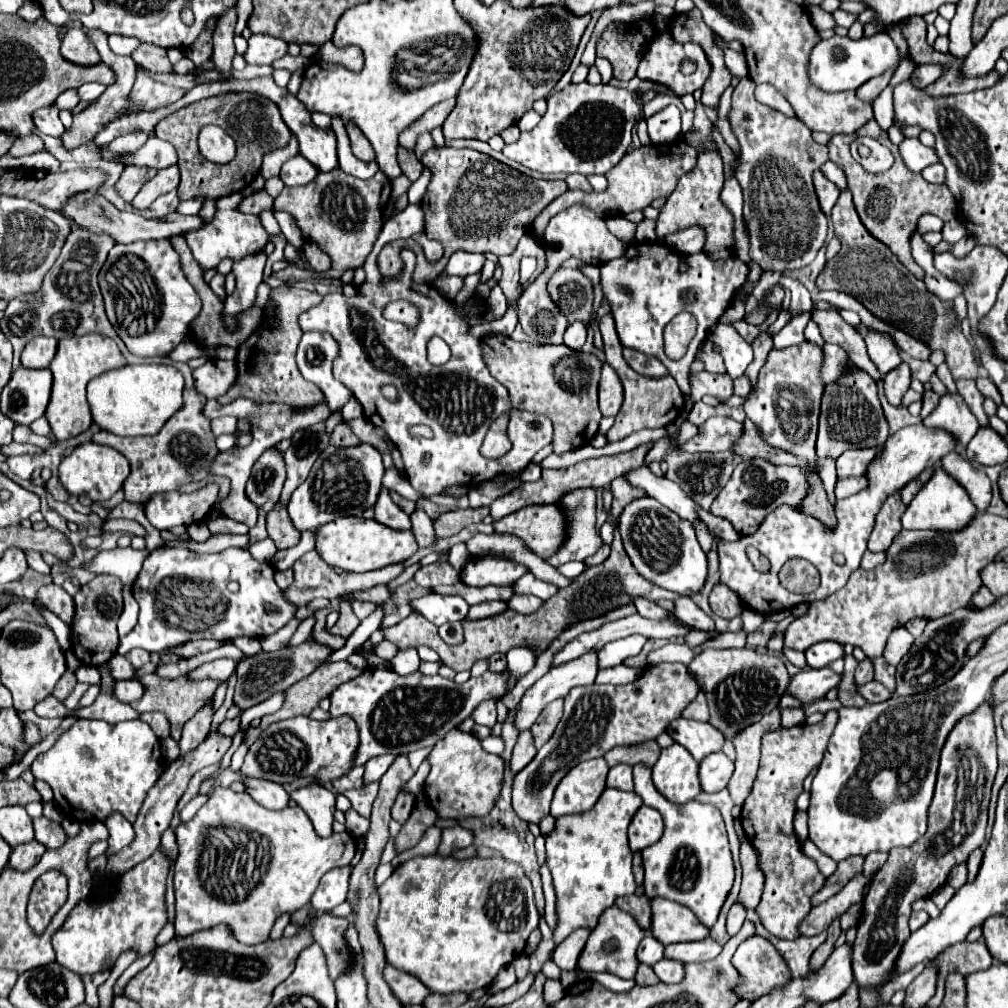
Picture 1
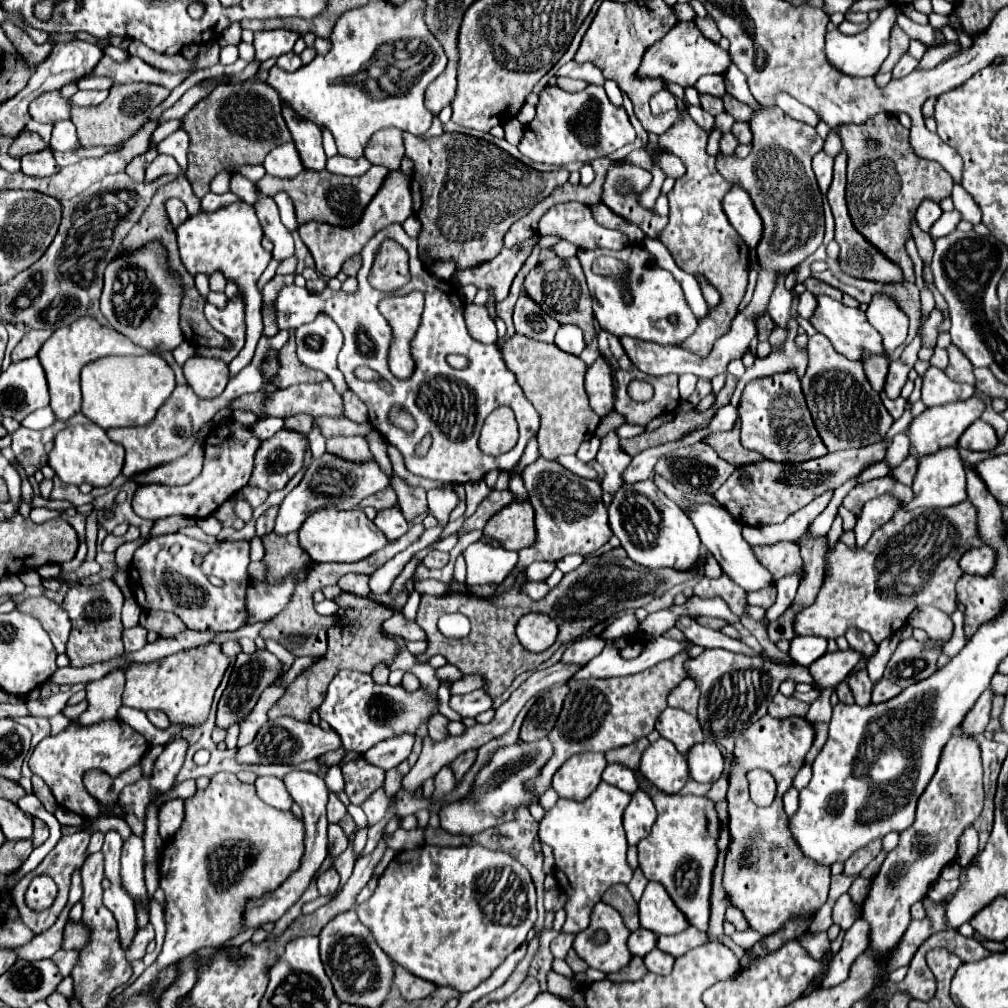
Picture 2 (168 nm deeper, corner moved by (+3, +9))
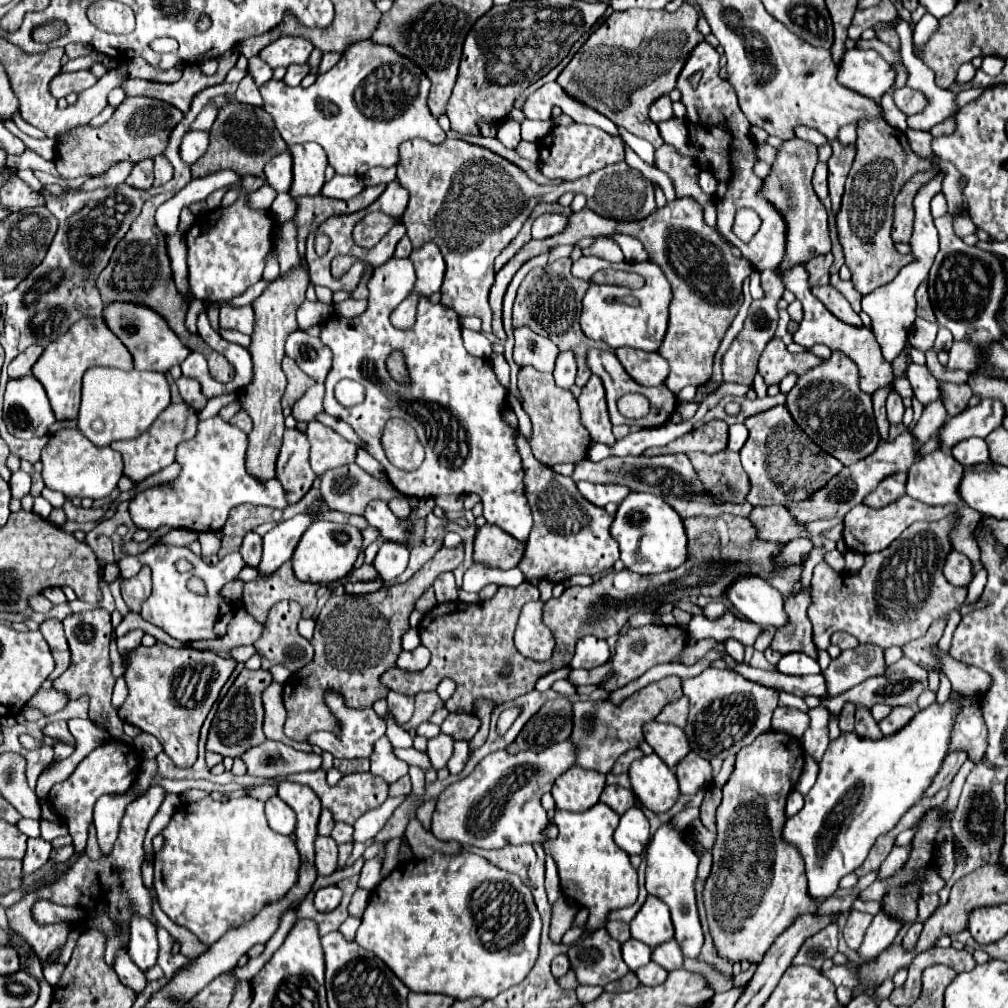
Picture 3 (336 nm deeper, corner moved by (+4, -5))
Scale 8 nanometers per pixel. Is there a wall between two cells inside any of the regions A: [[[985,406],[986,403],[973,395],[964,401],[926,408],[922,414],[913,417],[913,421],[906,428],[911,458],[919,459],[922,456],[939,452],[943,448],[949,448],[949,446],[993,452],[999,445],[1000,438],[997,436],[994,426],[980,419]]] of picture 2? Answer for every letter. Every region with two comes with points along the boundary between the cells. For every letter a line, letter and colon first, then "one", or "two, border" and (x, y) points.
A: two, border (979, 419), (976, 419), (961, 434), (957, 440), (958, 446)

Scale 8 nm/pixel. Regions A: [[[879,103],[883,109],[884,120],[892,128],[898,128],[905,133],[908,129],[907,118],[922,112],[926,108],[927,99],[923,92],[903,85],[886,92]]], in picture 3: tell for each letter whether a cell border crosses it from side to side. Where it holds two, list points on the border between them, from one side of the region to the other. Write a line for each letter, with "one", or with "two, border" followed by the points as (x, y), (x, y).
A: two, border (892, 91), (890, 94), (893, 101), (908, 116)

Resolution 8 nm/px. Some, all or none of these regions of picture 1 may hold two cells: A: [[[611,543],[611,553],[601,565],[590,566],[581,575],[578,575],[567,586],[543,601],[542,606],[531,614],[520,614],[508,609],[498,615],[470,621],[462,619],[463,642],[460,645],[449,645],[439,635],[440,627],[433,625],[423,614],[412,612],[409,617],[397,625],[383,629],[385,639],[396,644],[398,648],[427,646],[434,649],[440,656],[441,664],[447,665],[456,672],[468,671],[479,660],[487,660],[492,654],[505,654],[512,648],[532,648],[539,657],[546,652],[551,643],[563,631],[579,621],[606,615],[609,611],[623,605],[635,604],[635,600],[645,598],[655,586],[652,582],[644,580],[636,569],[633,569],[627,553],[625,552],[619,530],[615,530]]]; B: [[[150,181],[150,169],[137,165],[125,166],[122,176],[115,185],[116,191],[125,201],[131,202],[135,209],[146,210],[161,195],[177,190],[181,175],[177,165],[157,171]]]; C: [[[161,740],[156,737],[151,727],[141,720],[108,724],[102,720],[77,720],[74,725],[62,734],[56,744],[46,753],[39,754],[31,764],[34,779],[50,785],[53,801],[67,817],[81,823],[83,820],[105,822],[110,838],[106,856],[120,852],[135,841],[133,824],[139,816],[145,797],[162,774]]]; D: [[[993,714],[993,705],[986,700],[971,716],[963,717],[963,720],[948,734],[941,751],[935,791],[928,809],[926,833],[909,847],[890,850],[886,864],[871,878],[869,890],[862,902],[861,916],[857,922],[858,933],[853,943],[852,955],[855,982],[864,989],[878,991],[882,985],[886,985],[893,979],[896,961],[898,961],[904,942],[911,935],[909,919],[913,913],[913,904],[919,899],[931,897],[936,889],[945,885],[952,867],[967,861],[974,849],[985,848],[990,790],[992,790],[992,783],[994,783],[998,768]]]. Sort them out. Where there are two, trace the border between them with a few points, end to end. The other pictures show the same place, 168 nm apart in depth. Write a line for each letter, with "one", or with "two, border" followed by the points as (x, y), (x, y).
A: one
B: two, border (148, 181), (138, 191), (130, 201)
C: two, border (105, 822), (114, 812), (118, 812), (132, 824)
D: one

